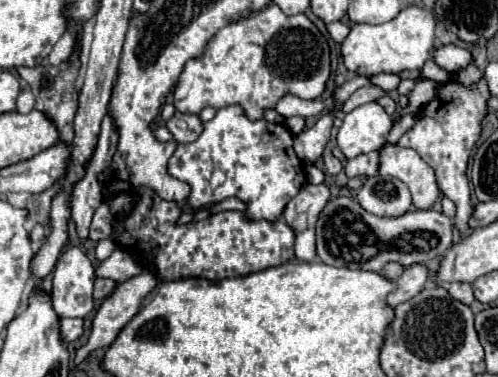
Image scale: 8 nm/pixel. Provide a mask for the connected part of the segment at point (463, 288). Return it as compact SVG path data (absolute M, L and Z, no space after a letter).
M450 283L446 289L448 289L448 293L450 293L454 299L458 299L460 303L472 305L472 301L474 301L472 285L468 285L468 283Z

